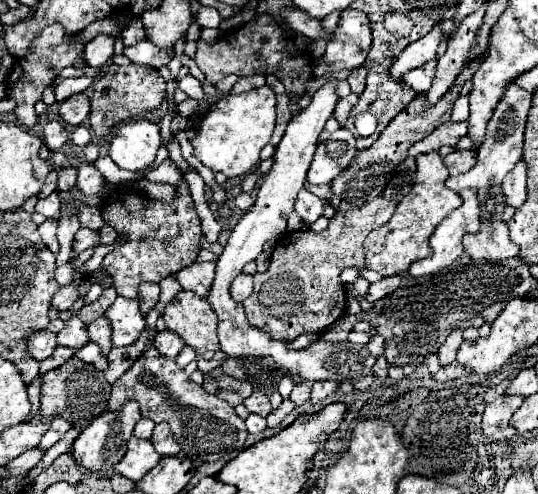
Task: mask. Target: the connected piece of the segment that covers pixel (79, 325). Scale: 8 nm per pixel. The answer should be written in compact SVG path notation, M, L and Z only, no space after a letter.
M71 318L65 322L65 328L57 334L57 344L59 346L69 346L73 350L85 346L89 342L89 336L85 332L85 324L77 318Z

